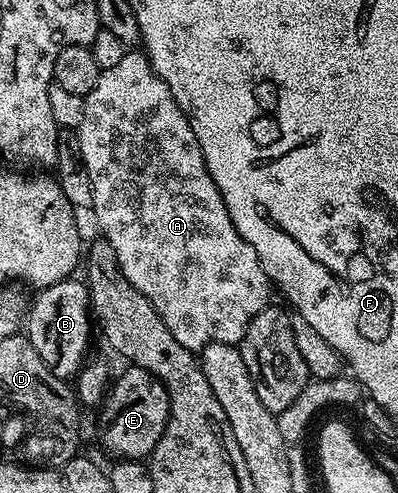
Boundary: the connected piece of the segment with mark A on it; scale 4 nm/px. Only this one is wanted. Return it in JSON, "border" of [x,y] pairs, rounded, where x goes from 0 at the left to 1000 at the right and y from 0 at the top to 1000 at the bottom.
{"border":[[[324,105],[304,114],[304,122],[286,138],[251,142],[244,178],[224,187],[211,199],[214,235],[204,243],[198,262],[198,290],[204,316],[214,341],[224,349],[224,365],[234,381],[234,414],[229,426],[259,465],[256,481],[284,503],[289,525],[299,538],[299,552],[309,564],[354,592],[384,617],[384,625],[405,641],[415,665],[435,673],[435,690],[455,698],[455,706],[475,706],[482,714],[508,714],[525,698],[575,698],[588,702],[608,696],[616,665],[683,611],[686,582],[671,566],[666,544],[656,544],[656,527],[646,527],[646,511],[616,487],[606,487],[606,471],[585,462],[585,446],[575,446],[575,422],[565,422],[565,406],[555,406],[555,389],[545,389],[545,373],[535,373],[535,357],[525,357],[515,316],[505,308],[505,292],[495,292],[495,276],[485,276],[485,260],[475,260],[475,243],[455,227],[445,203],[435,203],[435,187],[399,158],[397,146],[379,134],[379,126],[359,105]]]}

